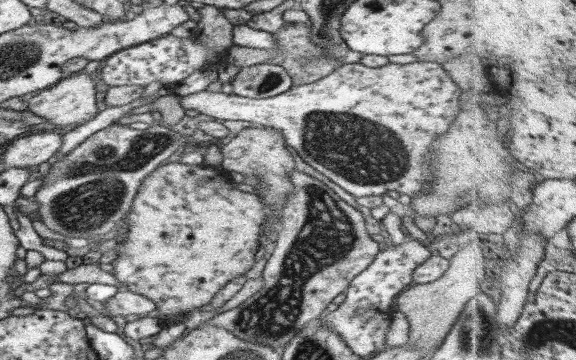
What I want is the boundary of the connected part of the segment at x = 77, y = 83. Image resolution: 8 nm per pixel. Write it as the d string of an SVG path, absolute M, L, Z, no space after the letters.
M75 73L62 77L54 86L36 92L28 99L26 105L30 113L44 117L46 122L70 129L73 126L85 123L96 115L96 89L94 79L86 73Z

